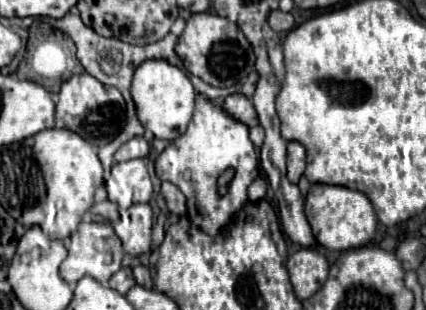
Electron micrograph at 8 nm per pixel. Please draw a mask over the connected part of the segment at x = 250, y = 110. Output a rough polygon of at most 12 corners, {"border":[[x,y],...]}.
{"border":[[229,95],[227,115],[247,127],[259,123],[253,103],[243,95]]}

